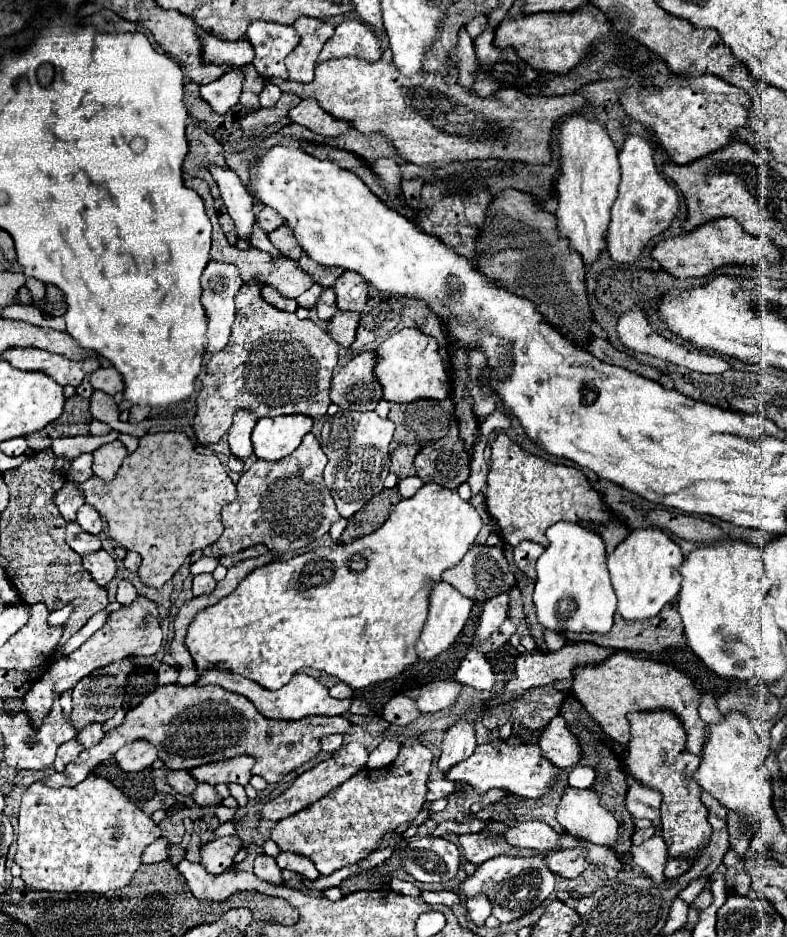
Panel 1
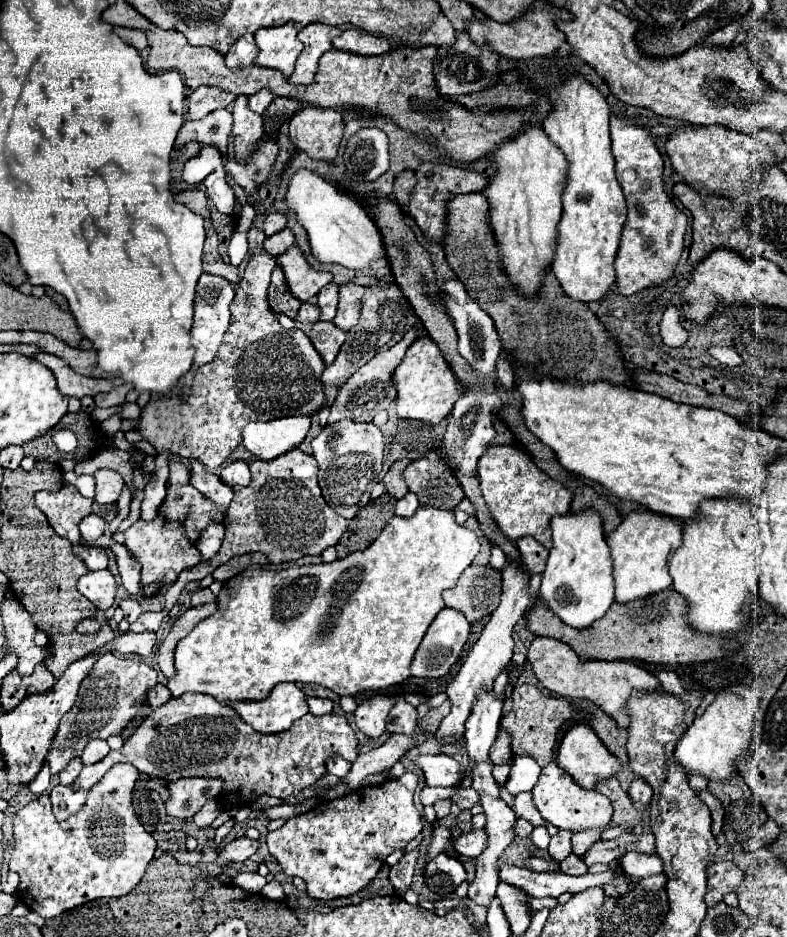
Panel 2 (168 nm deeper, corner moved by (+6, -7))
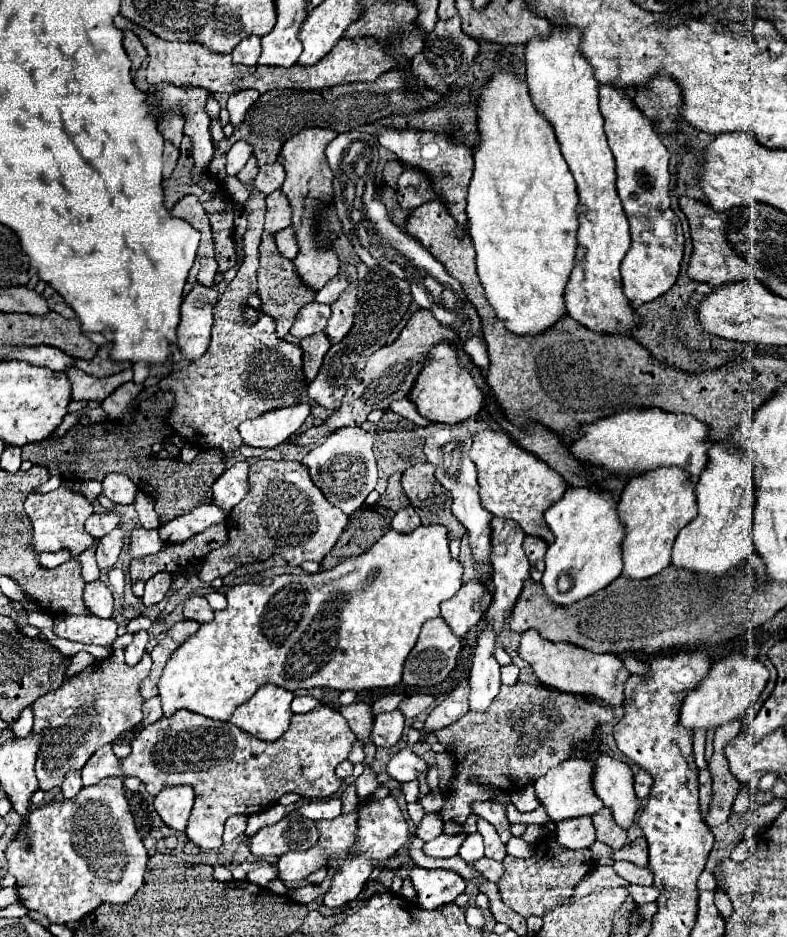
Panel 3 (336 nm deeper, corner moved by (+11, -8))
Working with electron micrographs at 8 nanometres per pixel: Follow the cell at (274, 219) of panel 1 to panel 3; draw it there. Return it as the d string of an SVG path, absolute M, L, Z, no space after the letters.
M274 191L266 197L266 223L264 229L268 233L278 233L290 225L290 205L286 195L280 191Z

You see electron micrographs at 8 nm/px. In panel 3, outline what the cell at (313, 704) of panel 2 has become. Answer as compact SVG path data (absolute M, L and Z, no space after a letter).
M298 695L298 697L294 697L294 701L292 701L292 711L294 711L294 713L306 713L306 711L312 711L318 703L320 703L320 701L314 699L314 697L310 697L310 695Z

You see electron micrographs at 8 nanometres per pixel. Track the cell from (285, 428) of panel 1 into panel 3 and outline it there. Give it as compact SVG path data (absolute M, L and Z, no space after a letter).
M300 403L296 407L284 407L268 411L256 419L248 419L238 427L238 431L246 445L268 449L292 437L302 427L308 415L310 415L310 405Z

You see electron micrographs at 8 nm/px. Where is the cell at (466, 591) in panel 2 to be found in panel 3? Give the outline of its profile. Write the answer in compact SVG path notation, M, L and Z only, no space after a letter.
M468 581L452 599L442 603L442 617L456 635L464 635L470 627L484 619L490 601L492 593L482 581Z

